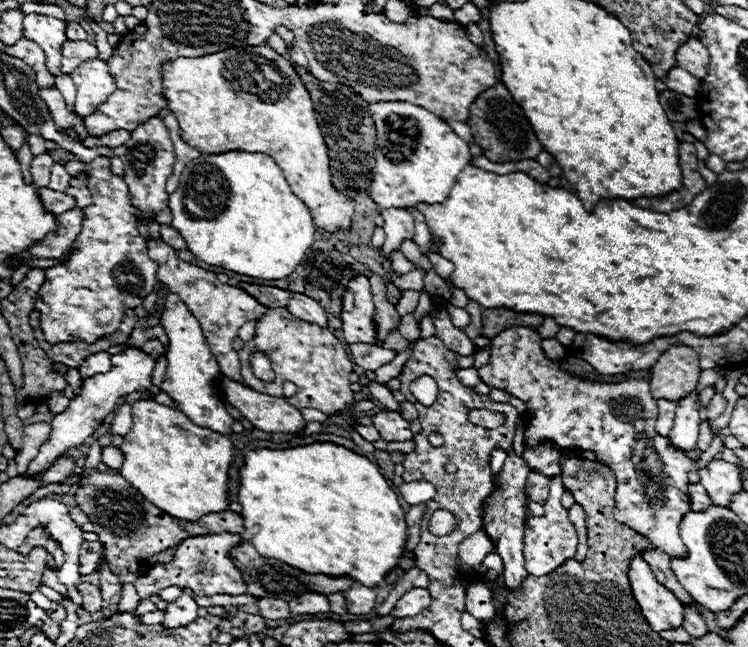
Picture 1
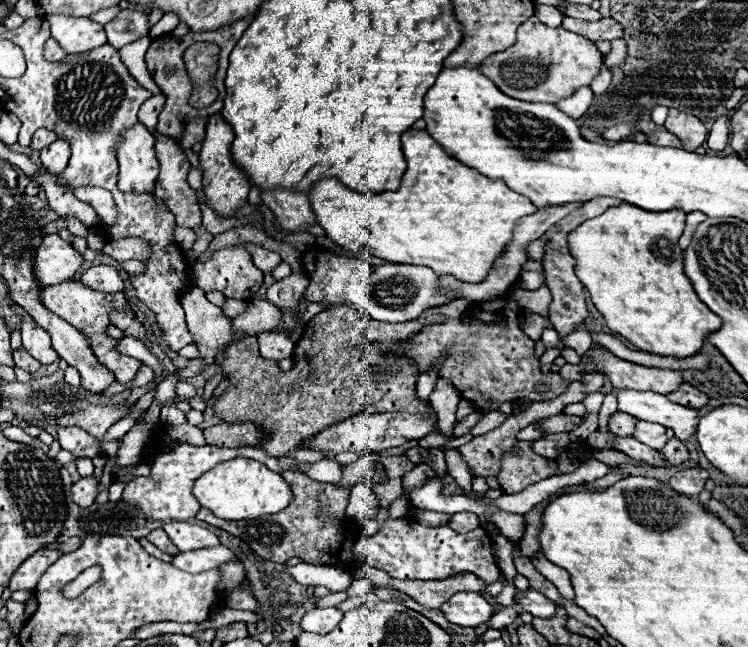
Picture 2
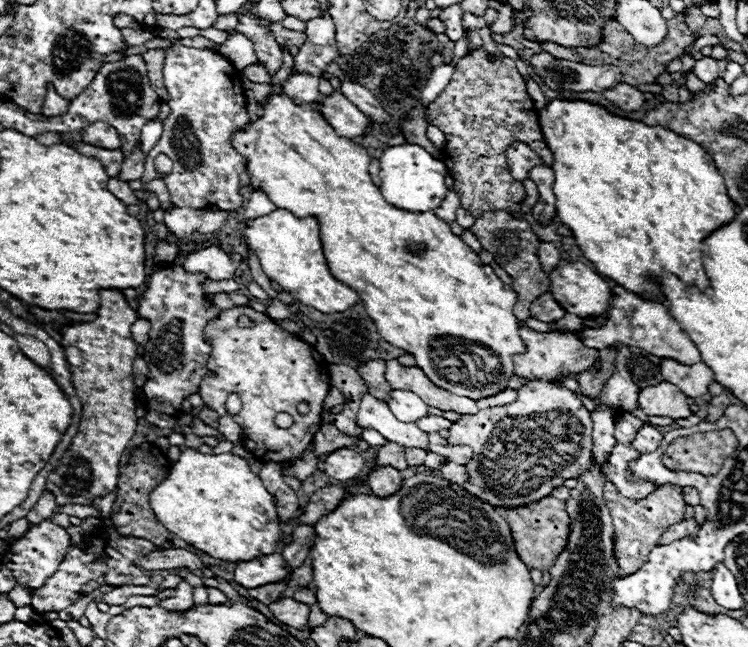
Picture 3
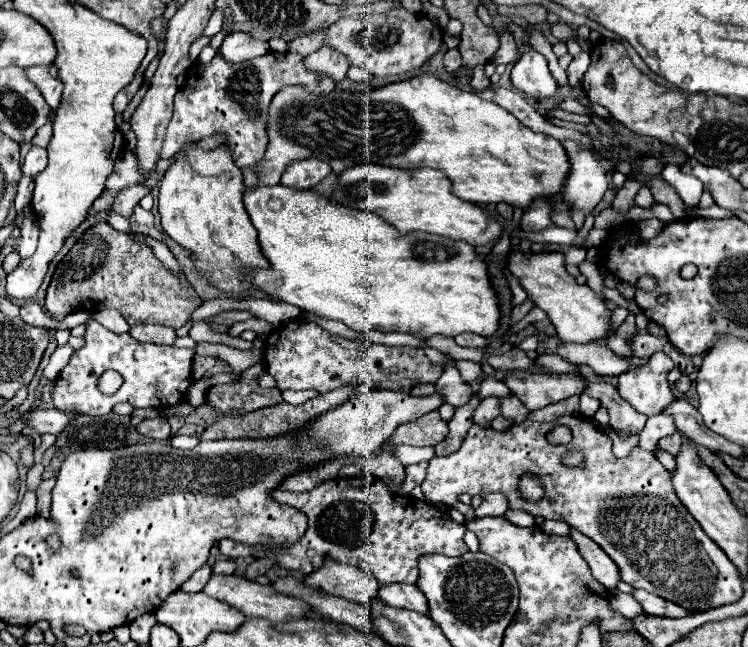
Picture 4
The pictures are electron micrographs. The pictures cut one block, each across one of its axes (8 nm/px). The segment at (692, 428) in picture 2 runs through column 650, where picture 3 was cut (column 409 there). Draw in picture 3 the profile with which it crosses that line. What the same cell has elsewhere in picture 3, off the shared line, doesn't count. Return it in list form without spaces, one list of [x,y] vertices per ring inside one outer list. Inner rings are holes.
[[[394,390],[388,400],[388,406],[394,412],[394,416],[404,422],[416,422],[416,420],[428,416],[426,402],[408,390]]]

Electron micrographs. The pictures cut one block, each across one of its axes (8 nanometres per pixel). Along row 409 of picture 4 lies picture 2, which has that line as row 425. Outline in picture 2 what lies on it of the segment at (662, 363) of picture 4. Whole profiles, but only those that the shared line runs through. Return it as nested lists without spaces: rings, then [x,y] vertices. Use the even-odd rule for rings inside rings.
[[[638,420],[636,422],[636,430],[632,434],[636,440],[640,440],[642,444],[658,450],[664,446],[664,442],[668,440],[666,438],[666,426],[662,424],[652,424],[652,422],[644,422],[644,420]]]

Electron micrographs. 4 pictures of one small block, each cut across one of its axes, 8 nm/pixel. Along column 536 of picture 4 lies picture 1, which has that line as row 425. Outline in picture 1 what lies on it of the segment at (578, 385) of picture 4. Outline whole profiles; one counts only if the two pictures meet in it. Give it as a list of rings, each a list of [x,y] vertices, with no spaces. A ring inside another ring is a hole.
[[[380,412],[372,416],[374,428],[380,432],[380,438],[386,442],[406,442],[412,440],[410,422],[404,420],[398,412]]]

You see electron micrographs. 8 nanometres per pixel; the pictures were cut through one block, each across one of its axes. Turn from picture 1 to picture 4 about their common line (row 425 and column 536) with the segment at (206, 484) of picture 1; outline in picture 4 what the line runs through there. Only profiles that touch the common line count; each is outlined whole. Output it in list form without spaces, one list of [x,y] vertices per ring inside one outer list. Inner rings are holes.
[[[432,72],[418,74],[414,78],[380,86],[372,92],[340,90],[334,88],[330,94],[316,96],[300,86],[284,86],[272,98],[266,120],[268,148],[260,162],[260,182],[278,184],[282,172],[296,160],[318,158],[332,166],[336,174],[362,164],[374,162],[394,168],[434,168],[442,170],[450,182],[452,192],[474,204],[498,204],[508,202],[522,210],[530,200],[538,196],[556,196],[568,174],[568,156],[560,142],[546,134],[536,134],[516,120],[508,110],[480,98],[476,92],[460,90]]]

